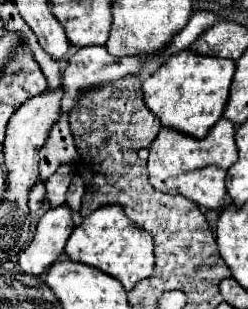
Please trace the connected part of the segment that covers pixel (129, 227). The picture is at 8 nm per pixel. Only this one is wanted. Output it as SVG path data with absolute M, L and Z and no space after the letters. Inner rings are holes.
M117 204L101 206L85 216L83 222L73 228L73 234L65 244L65 254L75 262L85 262L117 278L127 292L133 290L137 282L147 278L155 264L153 238L143 228L133 224Z

